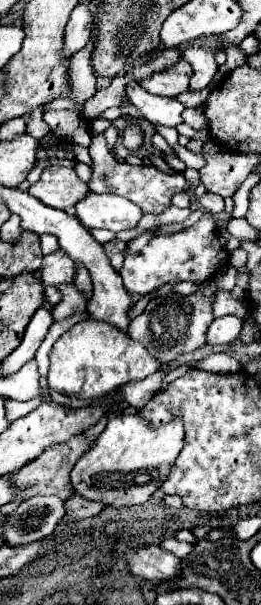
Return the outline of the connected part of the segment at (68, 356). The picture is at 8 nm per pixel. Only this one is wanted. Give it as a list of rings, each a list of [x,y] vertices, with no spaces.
[[[84,319],[68,329],[50,351],[48,385],[68,397],[98,399],[114,393],[120,385],[144,379],[162,367],[142,345],[106,321]]]

